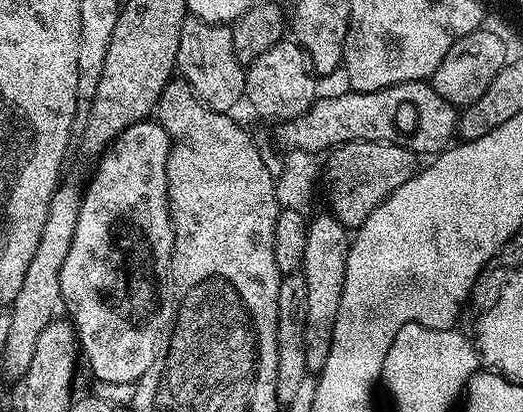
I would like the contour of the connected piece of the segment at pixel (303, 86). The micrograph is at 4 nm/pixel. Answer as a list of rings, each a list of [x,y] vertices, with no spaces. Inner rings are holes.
[[[285,39],[270,47],[270,51],[262,51],[258,59],[246,66],[244,97],[258,116],[265,117],[271,123],[292,121],[316,102],[318,90],[315,80],[317,78],[308,54],[295,40]]]

